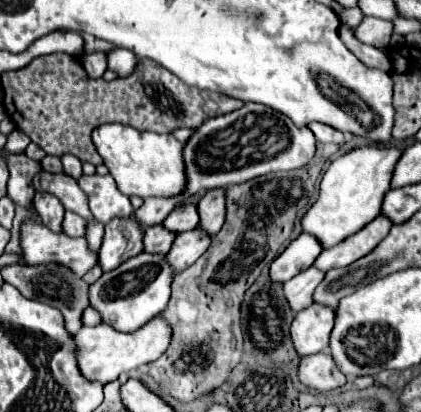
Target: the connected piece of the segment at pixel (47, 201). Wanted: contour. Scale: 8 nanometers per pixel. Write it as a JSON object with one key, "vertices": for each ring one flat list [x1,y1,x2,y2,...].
{"vertices":[[37,193,35,195,35,209,39,213,41,223,51,229,53,233,61,233,61,223,63,223,63,213,59,211,59,199,49,195,49,193]]}

